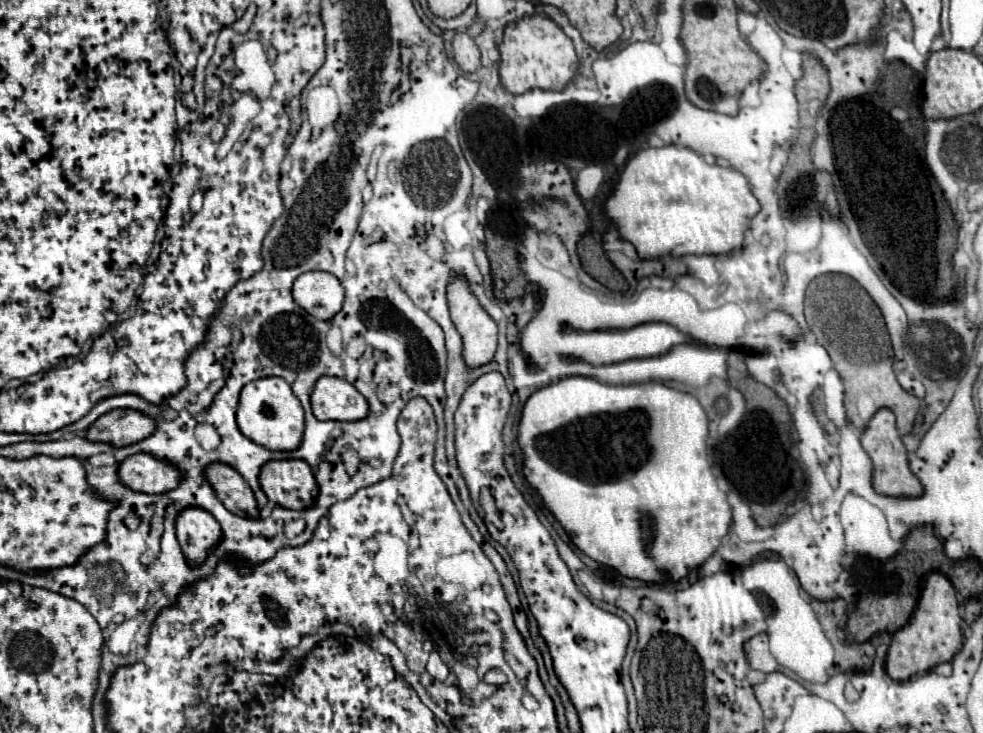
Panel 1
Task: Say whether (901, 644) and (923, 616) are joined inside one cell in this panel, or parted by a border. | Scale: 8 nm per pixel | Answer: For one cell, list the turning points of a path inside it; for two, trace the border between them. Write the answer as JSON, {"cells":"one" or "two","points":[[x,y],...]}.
{"cells":"one","points":[[913,630]]}

